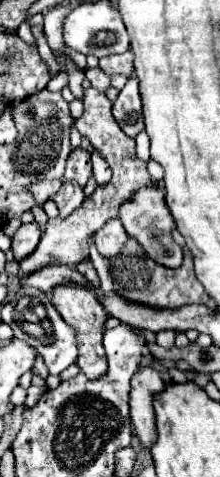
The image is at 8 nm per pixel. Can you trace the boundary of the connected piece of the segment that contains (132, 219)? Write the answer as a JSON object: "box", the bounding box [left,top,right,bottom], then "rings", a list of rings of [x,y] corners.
{"box":[120,186,182,268],"rings":[[[144,186],[140,188],[130,200],[122,202],[120,206],[120,220],[128,232],[128,236],[136,238],[140,246],[150,254],[150,258],[166,268],[178,268],[182,264],[182,248],[172,240],[172,214],[164,202],[164,190],[154,188],[154,186]]]}

